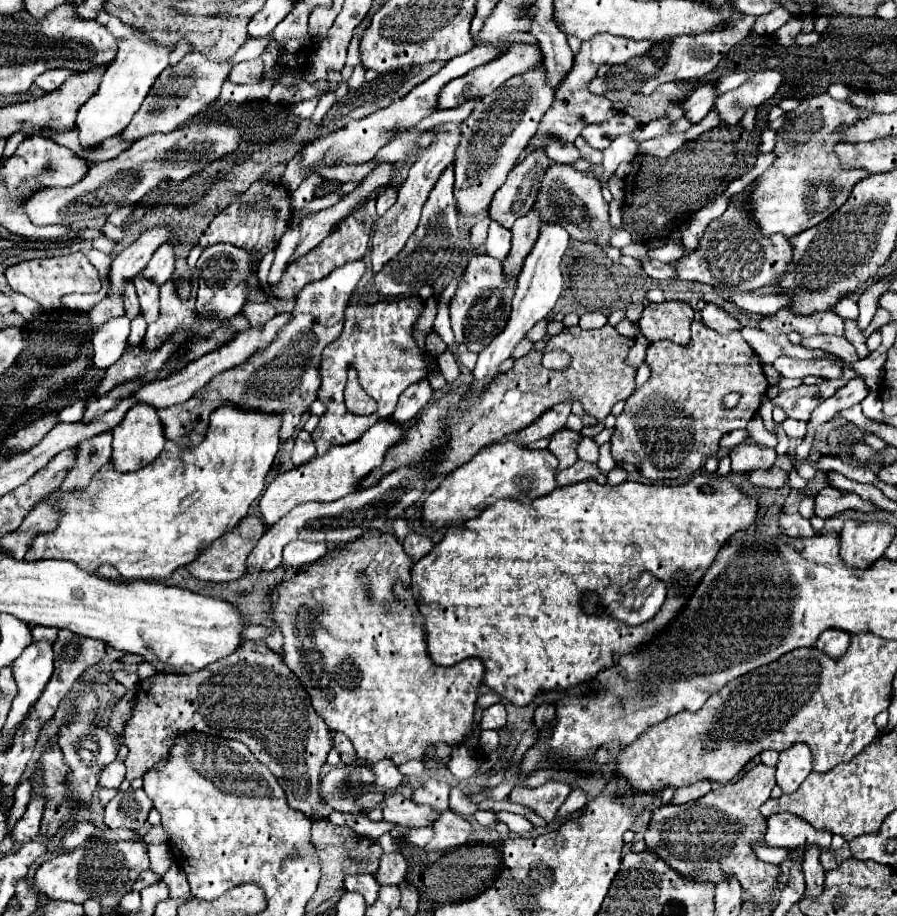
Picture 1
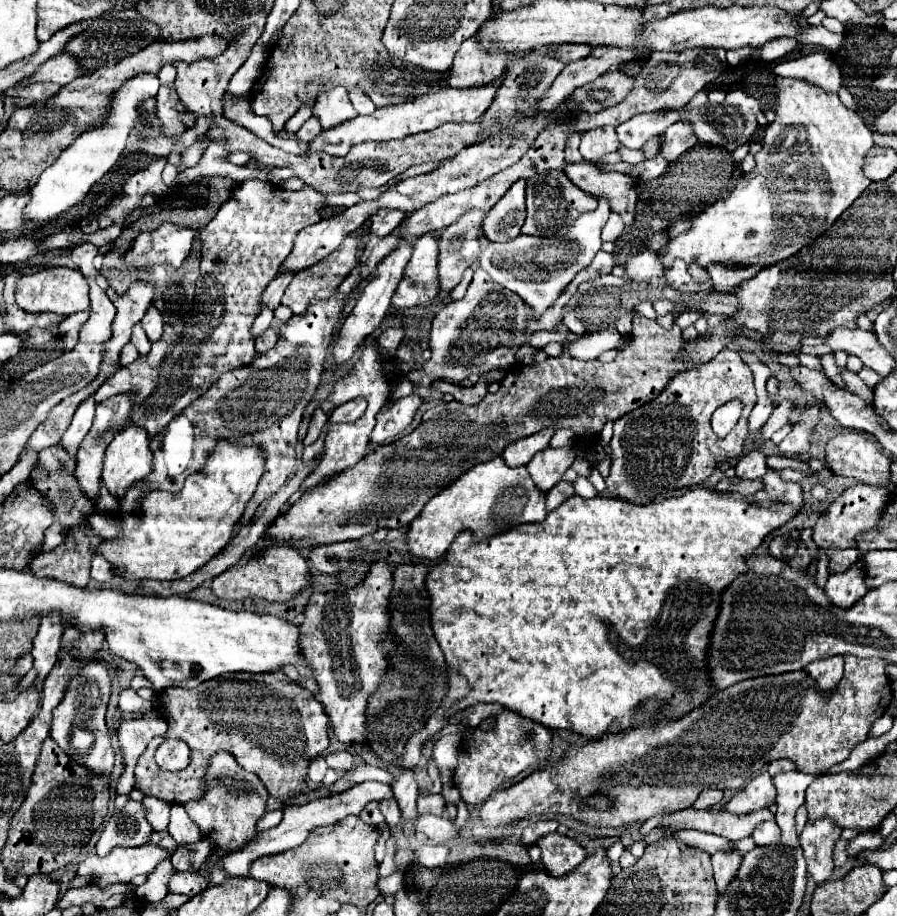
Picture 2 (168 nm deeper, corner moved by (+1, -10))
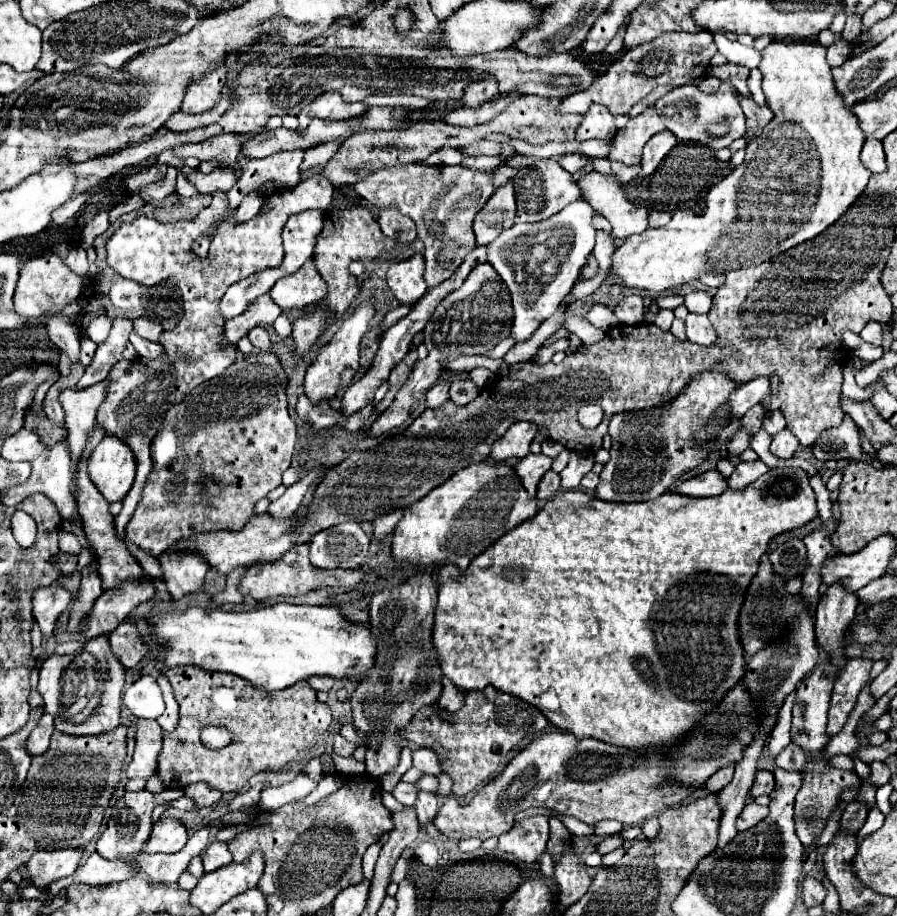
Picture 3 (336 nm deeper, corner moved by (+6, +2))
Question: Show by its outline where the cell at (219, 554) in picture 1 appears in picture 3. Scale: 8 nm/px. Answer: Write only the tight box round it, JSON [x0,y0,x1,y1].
[240,543,364,601]

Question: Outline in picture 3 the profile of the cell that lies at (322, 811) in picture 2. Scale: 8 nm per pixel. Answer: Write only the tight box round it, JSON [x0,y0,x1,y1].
[202,841,232,873]

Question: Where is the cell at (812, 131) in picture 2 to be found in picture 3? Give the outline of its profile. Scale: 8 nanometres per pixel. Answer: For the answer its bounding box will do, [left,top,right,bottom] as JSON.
[612,41,870,295]

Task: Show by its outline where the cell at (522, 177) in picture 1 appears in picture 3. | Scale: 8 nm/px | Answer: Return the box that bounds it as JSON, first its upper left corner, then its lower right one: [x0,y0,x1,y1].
[474,183,516,245]

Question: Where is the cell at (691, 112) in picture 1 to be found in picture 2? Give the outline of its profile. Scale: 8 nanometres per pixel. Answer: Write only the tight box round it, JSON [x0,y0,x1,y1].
[661,121,699,161]

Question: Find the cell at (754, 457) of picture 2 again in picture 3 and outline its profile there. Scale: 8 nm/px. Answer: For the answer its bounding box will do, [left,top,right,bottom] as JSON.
[728,459,770,489]

